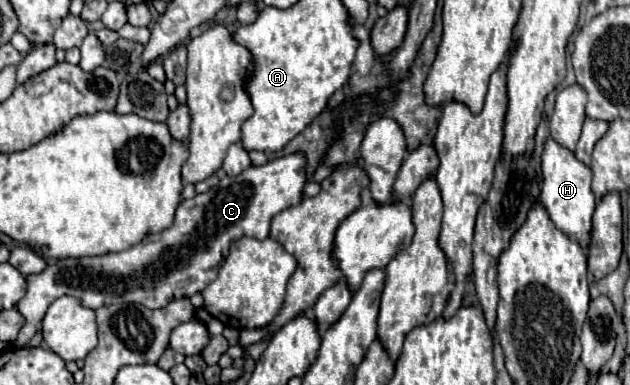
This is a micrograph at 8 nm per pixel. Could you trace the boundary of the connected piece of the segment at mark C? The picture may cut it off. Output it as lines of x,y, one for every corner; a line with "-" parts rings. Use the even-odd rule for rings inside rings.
297,151
291,155
271,159
259,167
251,165
249,169
241,171
235,177
221,175
221,181
215,187
211,187
207,193
195,195
193,199
185,199
179,203
179,207
175,211
175,221
169,229
151,233
141,243
137,243
125,251
119,251
119,253
107,253
107,255
99,255
99,257
63,259
53,265
47,265
41,273
27,275
27,293
17,303
17,311
25,317
25,325
21,327
19,337
17,337
17,345
23,347
31,341
31,337
37,331
37,325
45,317
47,307
57,297
63,297
63,295
71,295
71,297
79,299
81,305
85,305
89,309
99,309
103,305
113,305
113,303
123,303
123,301
125,303
141,303
149,309
159,309
159,307
165,307
167,303
171,303
173,299
191,297
191,295
203,291
217,277
217,267
229,253
231,239
239,239
239,237
265,239
269,235
271,219
279,211
283,211
291,205
297,205
303,199
303,187
307,181
305,167
307,167
305,153

